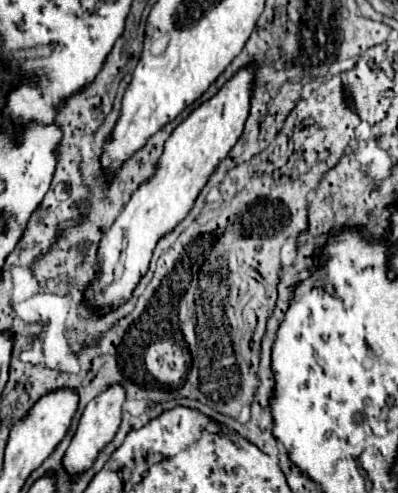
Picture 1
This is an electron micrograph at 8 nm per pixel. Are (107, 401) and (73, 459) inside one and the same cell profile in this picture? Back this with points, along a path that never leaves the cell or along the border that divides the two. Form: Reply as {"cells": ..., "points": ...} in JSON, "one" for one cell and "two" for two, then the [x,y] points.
{"cells":"one","points":[[90,423]]}

